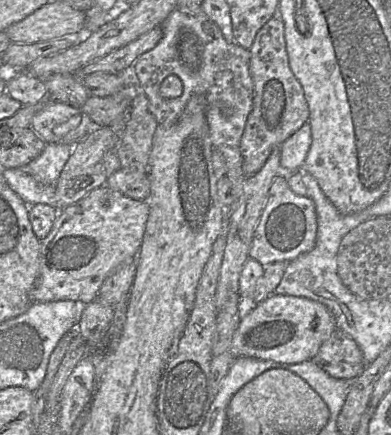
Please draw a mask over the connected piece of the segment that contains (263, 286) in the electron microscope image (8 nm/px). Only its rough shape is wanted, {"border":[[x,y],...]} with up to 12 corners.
{"border":[[288,263],[265,266],[251,299],[240,298],[240,318],[275,293]]}

